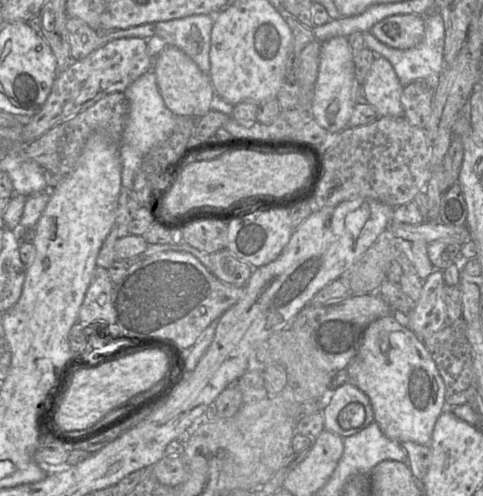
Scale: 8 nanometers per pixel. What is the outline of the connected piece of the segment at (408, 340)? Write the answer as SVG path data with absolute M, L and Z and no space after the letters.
M398 314L379 318L367 326L347 371L350 378L348 382L356 385L370 399L374 421L387 438L399 444L408 441L420 445L430 444L435 423L446 407L445 385L424 342L405 325Z

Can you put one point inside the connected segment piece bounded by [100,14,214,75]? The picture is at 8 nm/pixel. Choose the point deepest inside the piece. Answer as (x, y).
(191, 34)

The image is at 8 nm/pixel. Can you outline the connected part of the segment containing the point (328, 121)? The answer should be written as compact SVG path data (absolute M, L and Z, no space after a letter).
M333 37L321 43L318 76L313 89L310 112L317 123L333 133L339 133L349 126L358 94L355 80L354 59L346 37Z

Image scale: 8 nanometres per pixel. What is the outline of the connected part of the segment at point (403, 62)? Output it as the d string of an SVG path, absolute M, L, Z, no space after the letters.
M431 10L424 15L425 32L422 42L416 47L400 50L389 47L377 40L371 31L363 32L365 48L373 51L376 56L382 56L393 66L399 81L403 87L413 81L437 81L444 70L444 40L445 29L441 14L437 10Z

